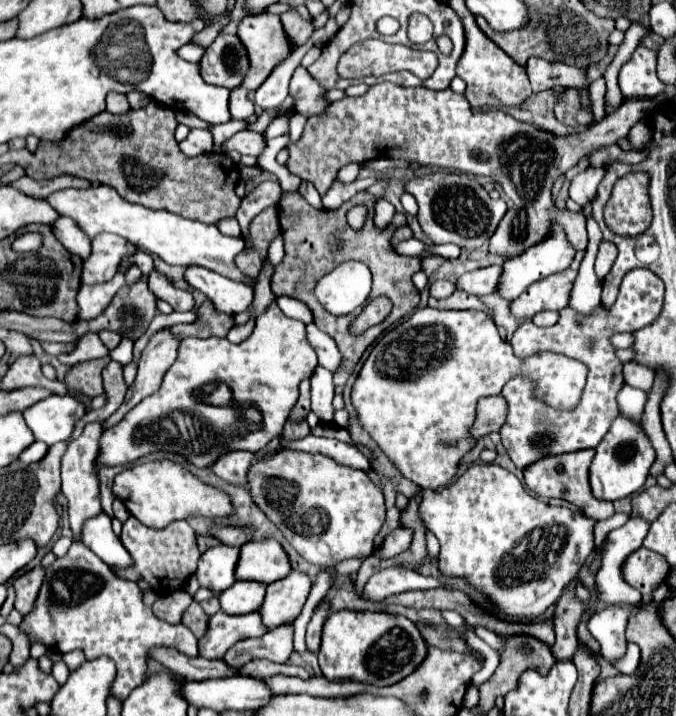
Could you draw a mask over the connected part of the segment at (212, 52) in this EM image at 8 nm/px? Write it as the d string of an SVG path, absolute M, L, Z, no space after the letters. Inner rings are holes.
M220 34L212 46L206 48L200 72L208 84L224 88L240 86L244 74L248 72L248 56L238 36Z

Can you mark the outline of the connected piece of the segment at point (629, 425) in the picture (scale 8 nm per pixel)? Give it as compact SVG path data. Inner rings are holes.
M622 414L616 416L612 420L608 434L596 446L596 456L590 466L590 486L594 496L600 500L614 502L638 492L644 486L652 464L654 464L654 448L644 428L640 428L636 422L632 422Z

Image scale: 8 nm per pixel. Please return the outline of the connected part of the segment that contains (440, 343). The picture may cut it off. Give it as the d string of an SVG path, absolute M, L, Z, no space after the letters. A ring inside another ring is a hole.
M428 306L418 308L406 322L400 322L374 346L360 370L360 376L354 382L352 404L360 416L362 426L370 432L386 456L400 468L400 472L420 488L436 490L448 486L454 480L458 462L476 446L470 428L476 420L476 406L482 396L500 394L510 378L524 374L538 384L538 398L544 398L558 410L570 410L580 400L586 384L586 372L588 370L582 362L560 354L540 354L528 360L516 358L510 342L500 338L494 320L486 312L436 310ZM450 440L456 440L456 446L448 446Z

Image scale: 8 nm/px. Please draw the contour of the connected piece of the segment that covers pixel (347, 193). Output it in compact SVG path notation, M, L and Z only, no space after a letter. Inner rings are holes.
M334 180L334 184L328 188L328 192L322 196L324 208L326 210L336 210L340 208L346 200L350 200L358 190L364 190L366 186L372 186L374 180L354 180L350 184L342 184L340 180Z

